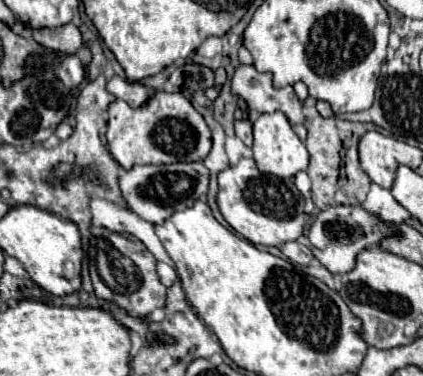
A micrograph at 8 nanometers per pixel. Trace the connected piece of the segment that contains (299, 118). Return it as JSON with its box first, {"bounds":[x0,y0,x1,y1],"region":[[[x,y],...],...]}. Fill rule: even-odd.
{"bounds":[230,64,304,124],"region":[[[240,64],[230,80],[230,90],[236,98],[246,100],[252,114],[280,110],[292,124],[304,122],[302,102],[294,94],[292,86],[284,86],[278,90],[272,88],[272,78],[268,74],[256,72],[254,66]]]}

